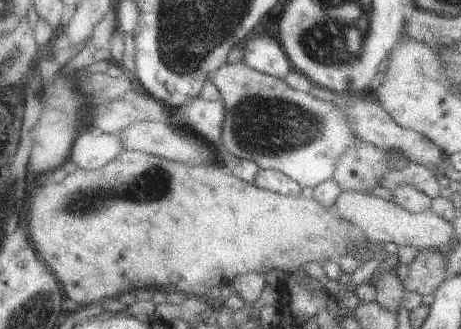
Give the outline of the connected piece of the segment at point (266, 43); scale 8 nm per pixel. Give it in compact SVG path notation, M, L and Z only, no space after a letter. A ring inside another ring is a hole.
M255 33L253 37L248 37L243 42L245 44L243 45L242 62L250 68L275 76L276 78L281 78L282 80L293 69L282 45L273 36L263 35L263 37L259 37L259 33Z

